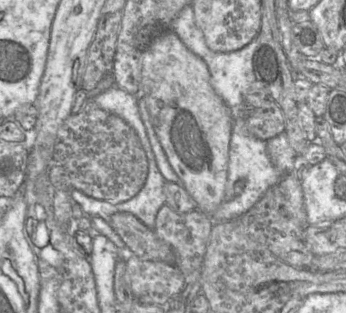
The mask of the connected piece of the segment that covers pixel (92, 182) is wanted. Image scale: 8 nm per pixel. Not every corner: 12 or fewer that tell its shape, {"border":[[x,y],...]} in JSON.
{"border":[[87,99],[58,129],[53,164],[112,204],[138,194],[133,128]]}

